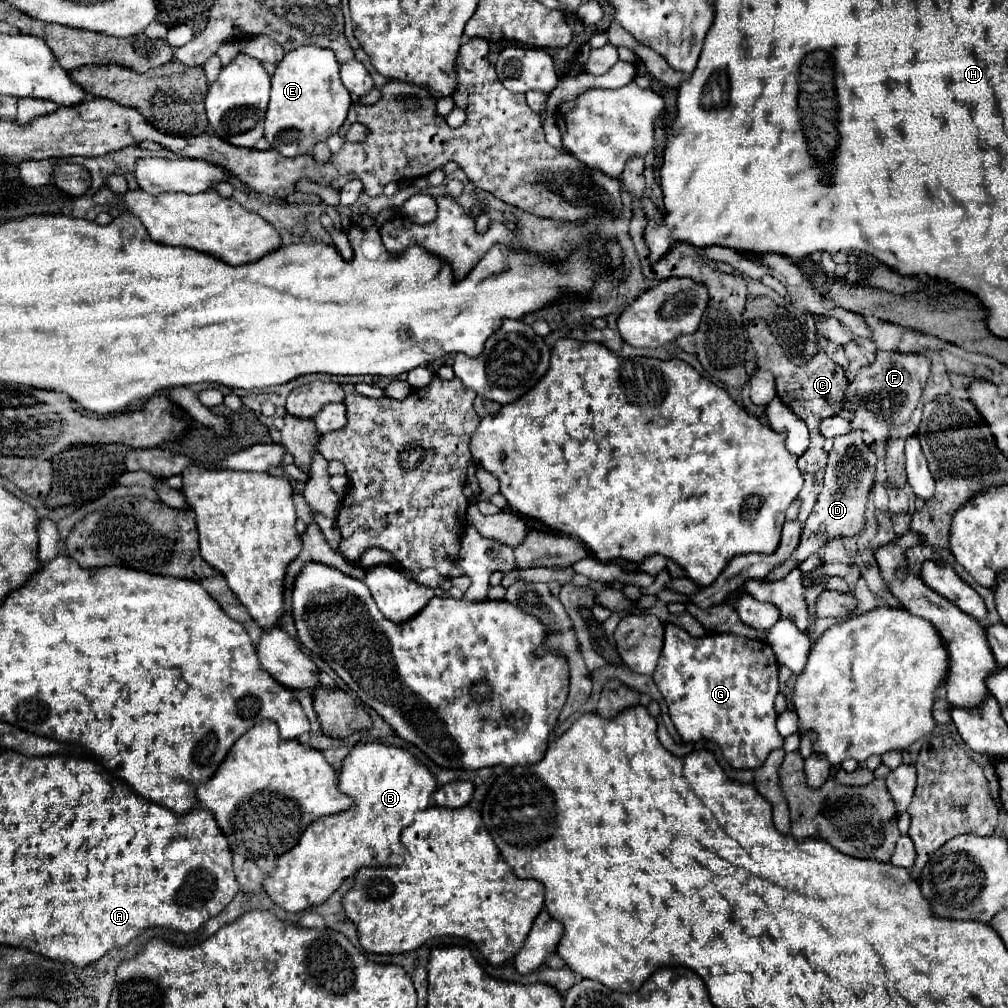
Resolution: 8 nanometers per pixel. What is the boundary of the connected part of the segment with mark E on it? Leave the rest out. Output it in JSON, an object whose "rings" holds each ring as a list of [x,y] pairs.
{"rings":[[[299,46],[297,50],[285,54],[285,58],[277,64],[277,70],[271,78],[271,100],[265,115],[265,138],[283,156],[299,156],[311,150],[317,142],[325,142],[329,134],[337,132],[347,118],[347,110],[351,106],[351,96],[339,78],[339,62],[331,50],[315,48],[315,46]]]}

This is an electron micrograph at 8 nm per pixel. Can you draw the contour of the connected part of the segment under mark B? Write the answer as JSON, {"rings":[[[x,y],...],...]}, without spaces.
{"rings":[[[369,742],[357,744],[345,758],[339,788],[355,800],[355,806],[311,822],[299,842],[277,858],[275,870],[263,880],[263,890],[271,902],[287,912],[303,912],[323,904],[359,868],[403,864],[405,848],[399,834],[413,822],[417,812],[429,806],[437,782],[429,768],[407,750]]]}

